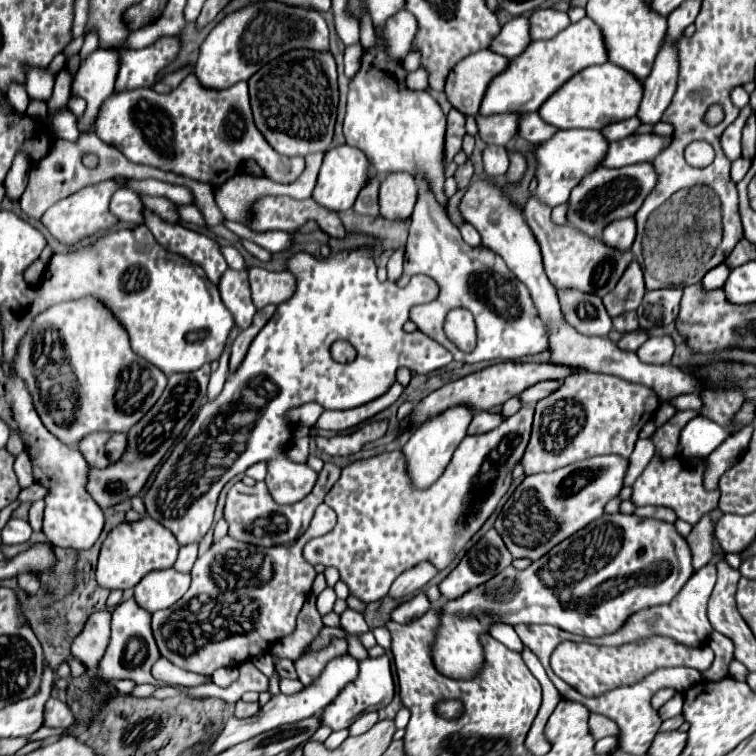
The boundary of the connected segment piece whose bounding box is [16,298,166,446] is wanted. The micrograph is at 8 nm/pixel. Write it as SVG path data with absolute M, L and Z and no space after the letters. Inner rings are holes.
M96 298L62 302L36 316L32 328L24 336L24 342L20 342L16 370L26 380L34 398L34 408L48 432L68 446L78 444L92 432L128 432L144 418L144 414L152 408L152 404L156 404L166 388L164 372L132 352L128 334ZM44 330L58 332L62 350L78 382L74 422L66 426L60 426L60 386L40 386L36 374L36 336Z

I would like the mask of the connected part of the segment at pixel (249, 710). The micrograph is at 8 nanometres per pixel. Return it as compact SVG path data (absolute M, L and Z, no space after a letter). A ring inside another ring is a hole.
M238 700L238 702L236 702L234 716L236 716L236 718L238 718L238 716L246 718L246 716L254 716L258 710L260 710L260 704L258 704L258 702L244 702L244 700Z

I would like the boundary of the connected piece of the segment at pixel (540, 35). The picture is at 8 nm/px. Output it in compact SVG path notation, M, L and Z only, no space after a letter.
M540 8L530 14L530 26L532 26L532 40L546 40L560 34L570 24L570 18L566 12L554 10L554 8Z

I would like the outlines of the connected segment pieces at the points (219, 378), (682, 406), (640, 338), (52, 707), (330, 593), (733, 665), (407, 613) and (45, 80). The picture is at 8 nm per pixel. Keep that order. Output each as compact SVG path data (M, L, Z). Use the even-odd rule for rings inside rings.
M224 350L224 354L220 356L220 366L216 372L212 372L210 376L210 384L208 384L208 400L216 400L220 390L224 388L224 382L228 378L228 350Z
M686 394L684 398L676 398L676 402L670 404L674 404L678 410L702 410L702 398L698 394Z
M630 332L630 334L624 334L618 342L620 350L630 350L630 352L636 352L638 346L646 342L646 334L644 332Z
M50 698L46 702L46 710L44 710L44 726L68 728L70 724L74 724L74 714L68 708L68 704L60 702L58 698Z
M332 588L322 590L322 592L318 594L318 600L316 600L316 602L320 602L320 606L318 606L320 616L326 616L328 612L332 612L334 602L336 602L336 594L334 594L334 590L332 590Z
M732 660L732 662L730 662L730 668L728 668L728 674L730 674L734 680L746 680L748 670L746 670L746 666L744 666L742 662Z
M420 592L420 594L416 594L414 598L410 598L408 602L400 604L400 606L392 612L392 620L398 622L398 624L408 624L408 622L420 618L422 614L426 614L430 606L432 606L432 604L430 604L428 596L426 596L424 592Z
M58 54L48 68L36 68L36 66L26 66L26 92L30 98L38 100L48 100L52 96L52 86L54 86L54 74L64 66L64 56Z

